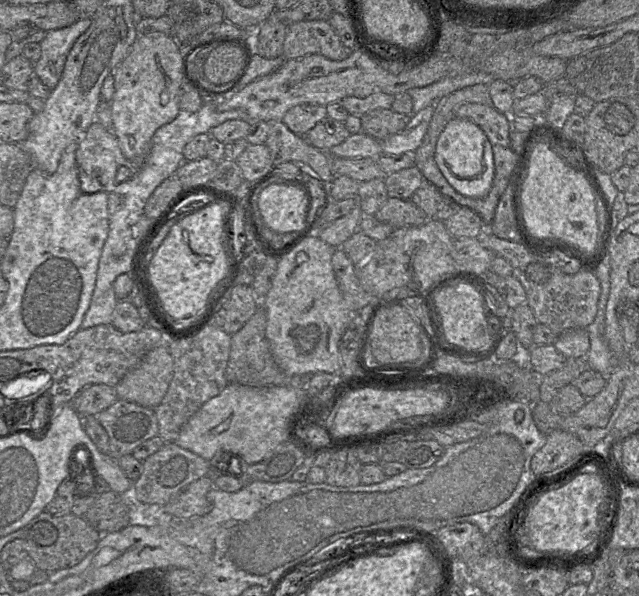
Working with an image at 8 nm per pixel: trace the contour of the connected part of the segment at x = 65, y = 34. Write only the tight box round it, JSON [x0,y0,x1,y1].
[34,18,91,90]

